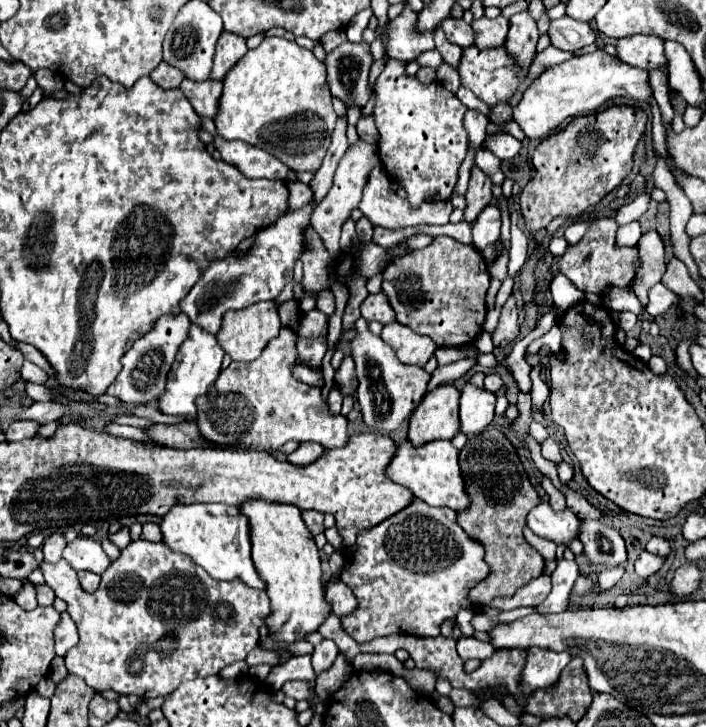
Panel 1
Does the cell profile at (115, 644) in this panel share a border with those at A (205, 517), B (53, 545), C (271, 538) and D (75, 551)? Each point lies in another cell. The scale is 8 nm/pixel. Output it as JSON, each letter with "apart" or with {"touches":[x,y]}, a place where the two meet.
{"A":{"touches":[206,570]},"B":{"touches":[52,562]},"C":{"touches":[269,605]},"D":{"touches":[69,563]}}

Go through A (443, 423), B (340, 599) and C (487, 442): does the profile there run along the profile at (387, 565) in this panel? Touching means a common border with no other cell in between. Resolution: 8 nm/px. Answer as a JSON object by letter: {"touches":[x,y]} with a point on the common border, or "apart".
{"A":"apart","B":{"touches":[354,596]},"C":{"touches":[489,569]}}

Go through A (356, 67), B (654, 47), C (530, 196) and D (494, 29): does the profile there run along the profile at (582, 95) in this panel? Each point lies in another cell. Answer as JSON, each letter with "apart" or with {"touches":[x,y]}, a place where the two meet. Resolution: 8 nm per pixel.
{"A":"apart","B":{"touches":[633,66]},"C":{"touches":[585,114]},"D":"apart"}

